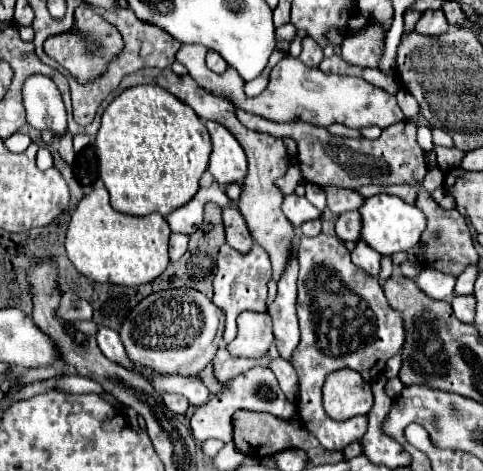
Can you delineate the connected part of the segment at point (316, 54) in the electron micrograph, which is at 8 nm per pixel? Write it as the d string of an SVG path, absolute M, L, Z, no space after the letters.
M305 36L303 38L303 50L301 50L299 58L307 66L319 66L319 62L323 60L323 48L311 36Z

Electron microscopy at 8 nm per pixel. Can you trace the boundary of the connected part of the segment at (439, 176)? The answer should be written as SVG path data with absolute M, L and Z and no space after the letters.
M437 166L435 168L429 168L429 172L427 172L425 180L423 180L423 188L427 192L433 192L433 190L437 190L441 186L443 186L443 172Z

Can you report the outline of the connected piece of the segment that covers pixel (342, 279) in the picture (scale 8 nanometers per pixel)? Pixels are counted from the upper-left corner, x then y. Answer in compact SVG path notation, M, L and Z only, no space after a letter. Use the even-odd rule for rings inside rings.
M337 236L302 237L298 260L297 316L301 342L291 356L291 366L299 376L301 390L297 410L303 426L321 442L321 446L327 450L343 450L347 444L363 438L367 432L367 416L335 422L321 406L321 386L331 372L341 368L351 368L367 380L381 374L385 370L385 362L403 346L403 320L387 304L379 280L365 274L351 262L349 250ZM313 270L315 278L309 278Z

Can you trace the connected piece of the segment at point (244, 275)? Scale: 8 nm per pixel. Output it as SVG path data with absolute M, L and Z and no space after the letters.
M223 244L217 256L217 274L213 280L213 302L225 312L225 334L223 340L229 344L235 334L237 334L237 316L243 310L253 310L253 312L267 312L267 282L271 278L271 264L267 258L267 252L259 246L253 244L249 254L241 254L233 250L229 244Z

